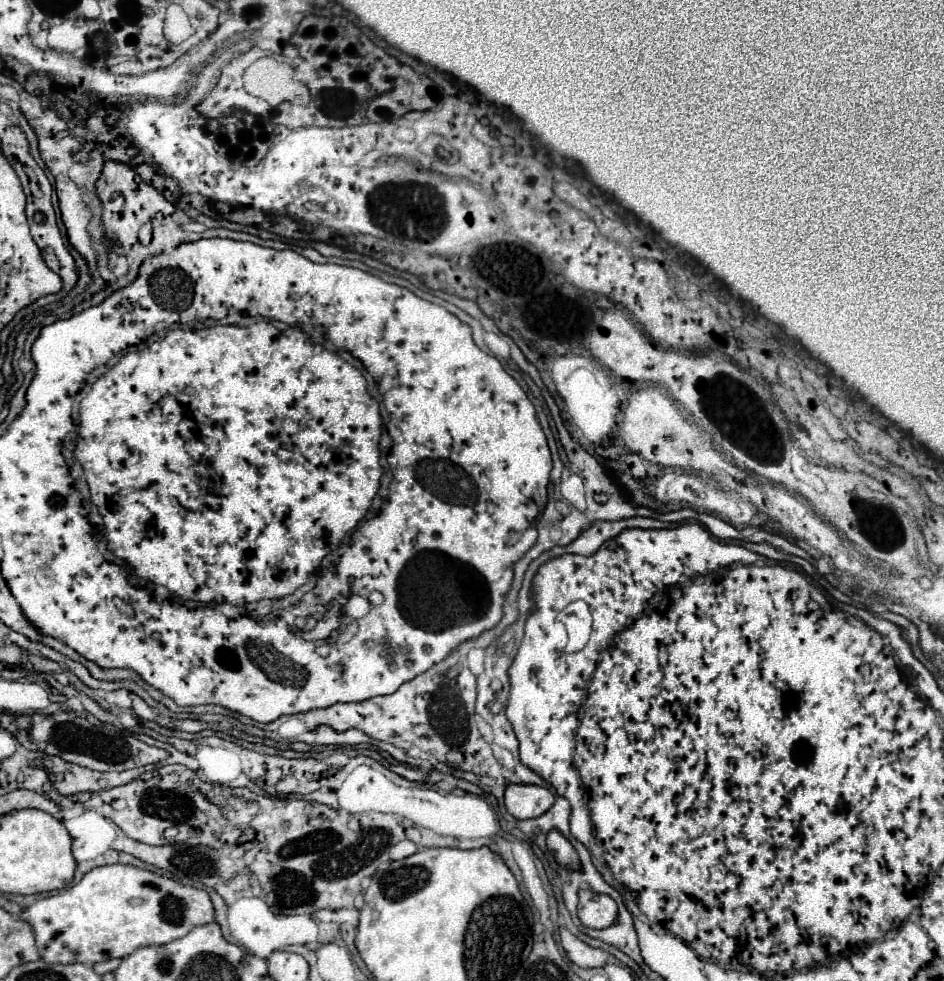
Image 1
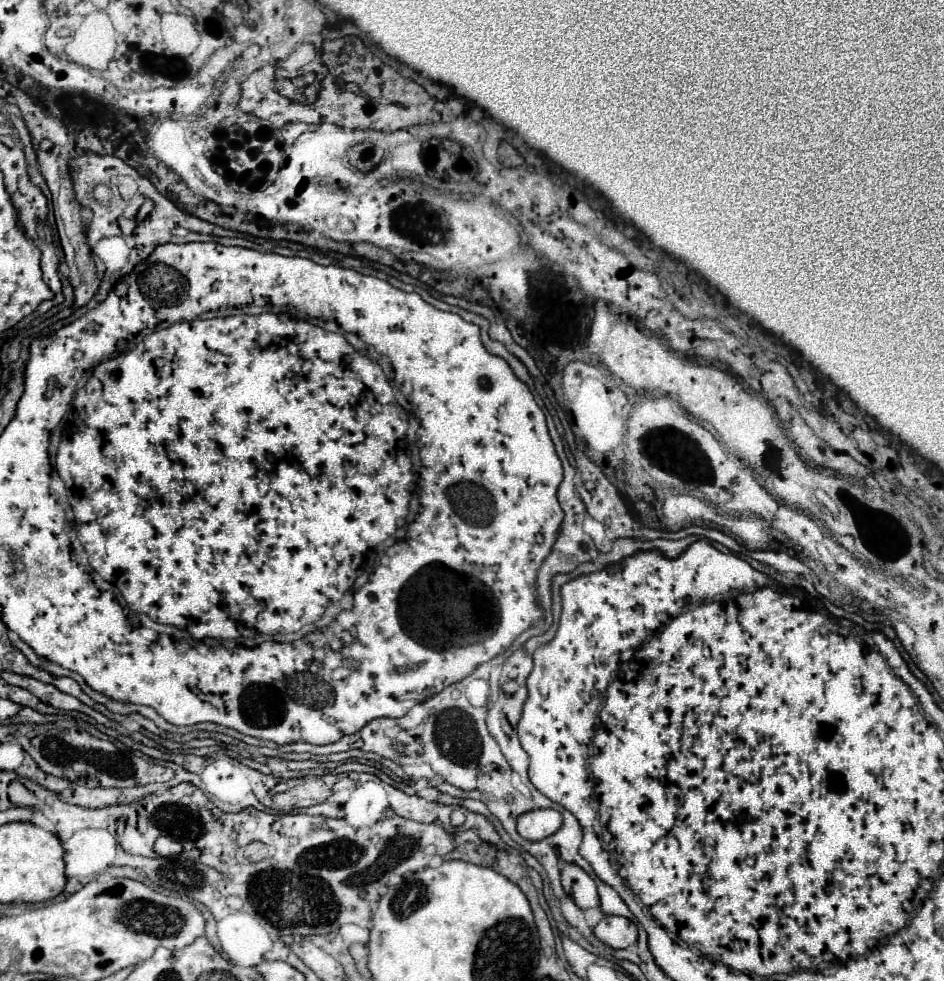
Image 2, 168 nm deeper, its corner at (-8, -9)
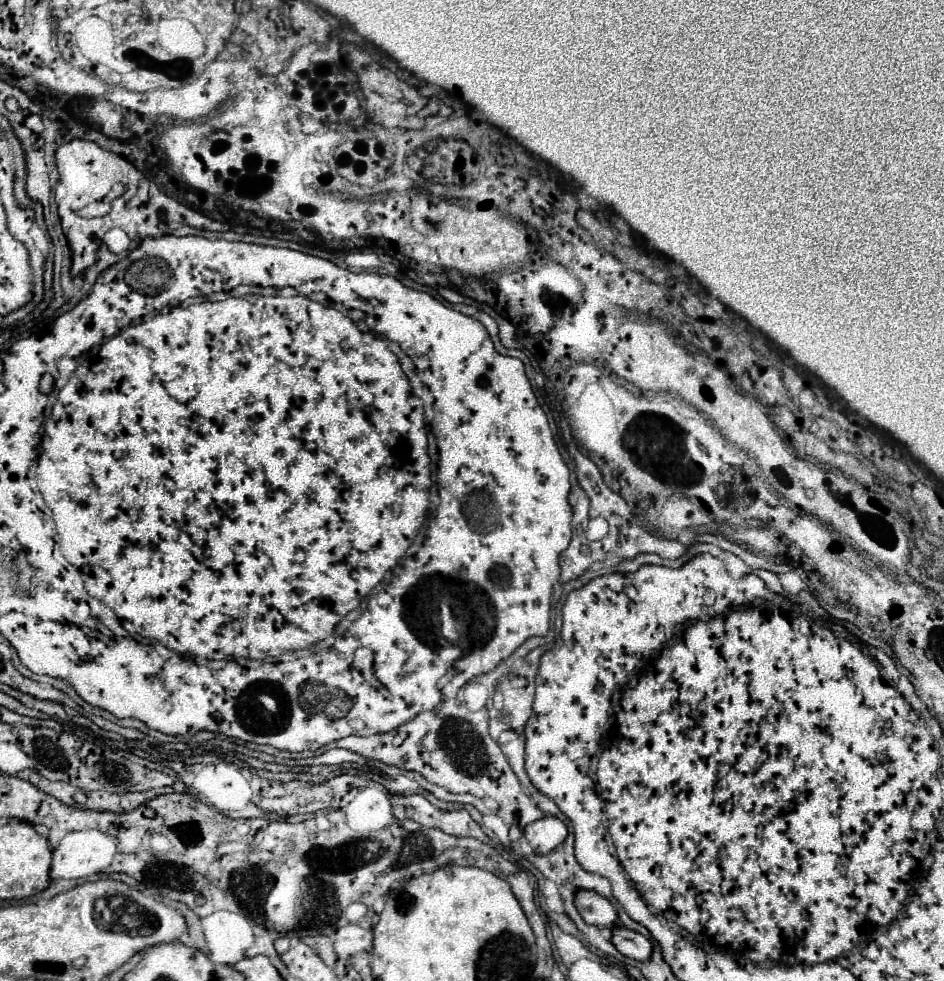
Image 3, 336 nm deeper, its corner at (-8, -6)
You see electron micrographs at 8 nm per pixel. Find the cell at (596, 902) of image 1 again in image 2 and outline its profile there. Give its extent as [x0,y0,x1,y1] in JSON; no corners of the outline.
[594,916,638,948]

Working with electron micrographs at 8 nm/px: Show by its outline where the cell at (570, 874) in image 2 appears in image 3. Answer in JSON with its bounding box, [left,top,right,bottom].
[574,889,616,927]

